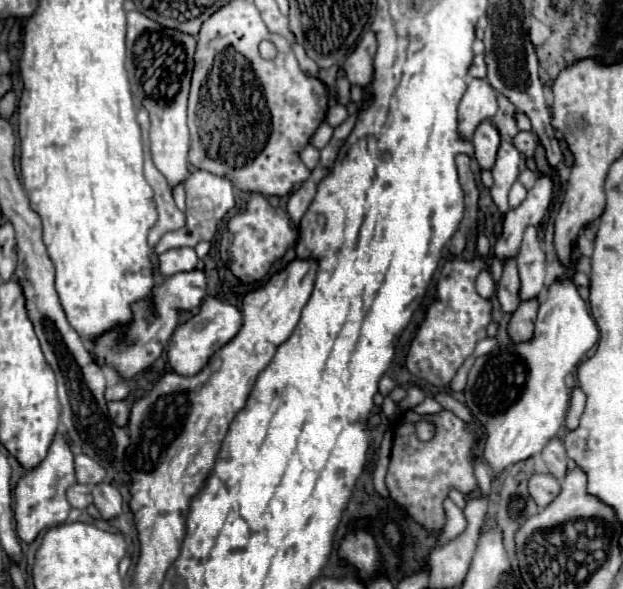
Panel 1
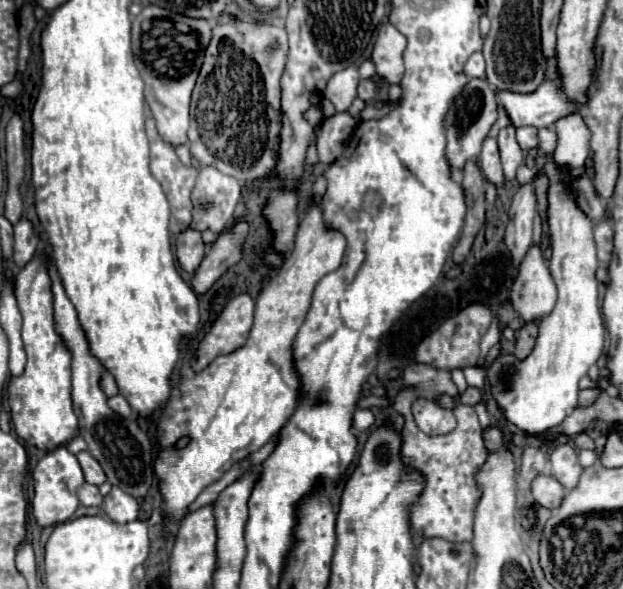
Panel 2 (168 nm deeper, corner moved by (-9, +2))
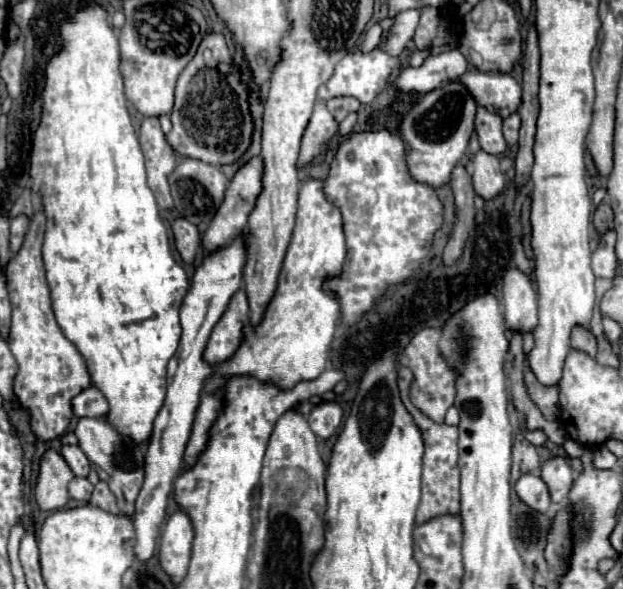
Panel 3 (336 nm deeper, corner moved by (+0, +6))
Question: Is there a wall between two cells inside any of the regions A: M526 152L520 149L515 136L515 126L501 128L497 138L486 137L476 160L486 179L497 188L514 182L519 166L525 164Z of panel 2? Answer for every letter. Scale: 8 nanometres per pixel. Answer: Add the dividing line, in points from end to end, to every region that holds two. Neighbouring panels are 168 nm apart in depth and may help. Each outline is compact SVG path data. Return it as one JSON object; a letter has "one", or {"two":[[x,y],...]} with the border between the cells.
{"A":{"two":[[495,138],[500,160],[506,181]]}}

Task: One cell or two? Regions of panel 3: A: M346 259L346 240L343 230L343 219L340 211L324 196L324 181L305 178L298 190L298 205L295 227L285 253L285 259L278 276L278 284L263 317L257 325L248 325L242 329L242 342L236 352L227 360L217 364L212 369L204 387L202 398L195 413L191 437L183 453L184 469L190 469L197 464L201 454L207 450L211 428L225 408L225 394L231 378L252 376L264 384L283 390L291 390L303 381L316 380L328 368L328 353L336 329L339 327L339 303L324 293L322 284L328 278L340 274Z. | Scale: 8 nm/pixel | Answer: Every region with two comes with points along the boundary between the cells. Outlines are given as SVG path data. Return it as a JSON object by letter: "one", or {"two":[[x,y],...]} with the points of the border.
{"A":"one"}

